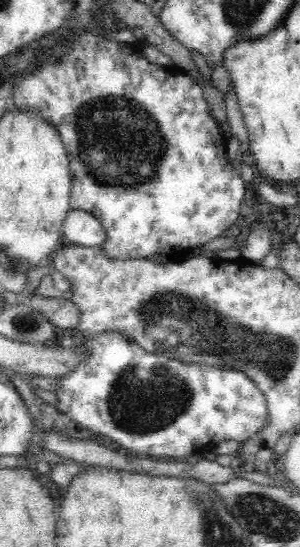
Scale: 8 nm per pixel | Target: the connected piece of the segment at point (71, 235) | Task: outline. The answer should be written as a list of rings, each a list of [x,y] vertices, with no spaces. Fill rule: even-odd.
[[[70,209],[62,226],[62,239],[69,245],[100,247],[105,244],[105,229],[100,219],[84,210]]]

